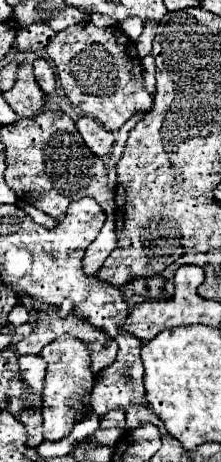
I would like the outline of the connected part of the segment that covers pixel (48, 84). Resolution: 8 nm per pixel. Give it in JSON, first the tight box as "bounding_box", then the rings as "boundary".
{"bounding_box":[33,58,55,96],"boundary":[[[37,58],[37,60],[33,62],[33,68],[35,68],[35,78],[37,78],[41,90],[43,90],[47,96],[53,94],[53,92],[55,92],[55,74],[53,74],[51,66],[49,66],[43,58]]]}

